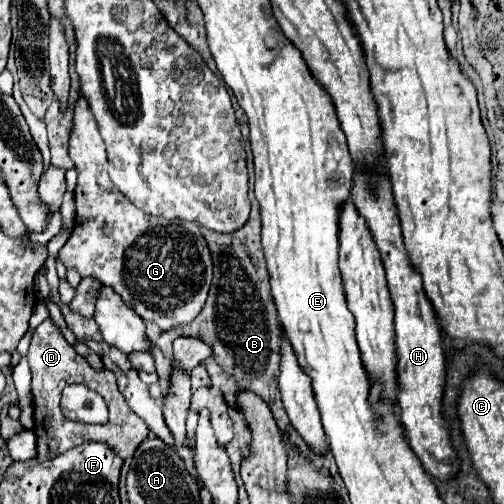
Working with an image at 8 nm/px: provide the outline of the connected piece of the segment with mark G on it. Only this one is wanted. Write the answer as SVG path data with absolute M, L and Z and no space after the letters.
M82 96L74 106L72 124L74 126L70 130L68 152L78 170L78 186L74 190L76 222L72 228L72 236L68 238L66 246L60 250L60 258L64 266L76 268L80 276L96 276L106 286L110 286L116 294L120 294L122 300L142 320L156 322L160 330L170 330L178 324L192 322L206 302L210 280L212 280L212 258L210 258L206 240L200 234L200 228L184 220L166 220L166 218L150 216L138 210L130 200L126 200L126 196L122 196L122 192L118 192L118 188L112 184L108 176L106 148L98 132L98 124L88 108L86 98Z

